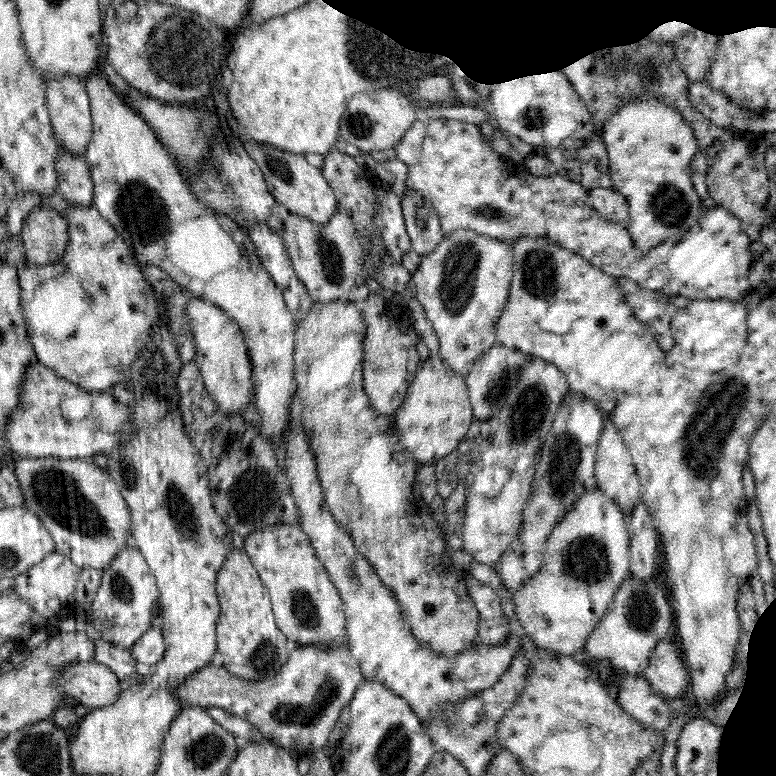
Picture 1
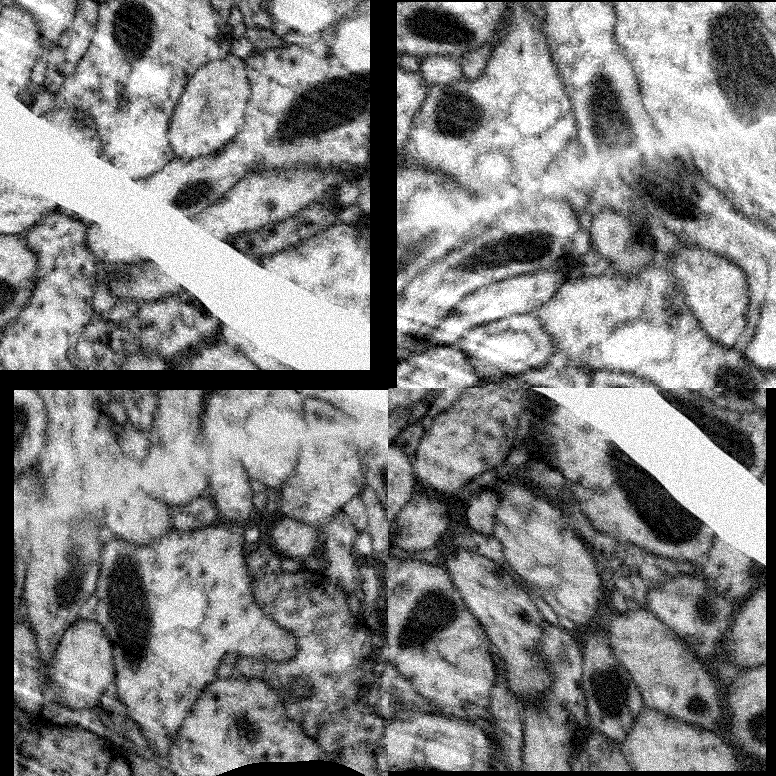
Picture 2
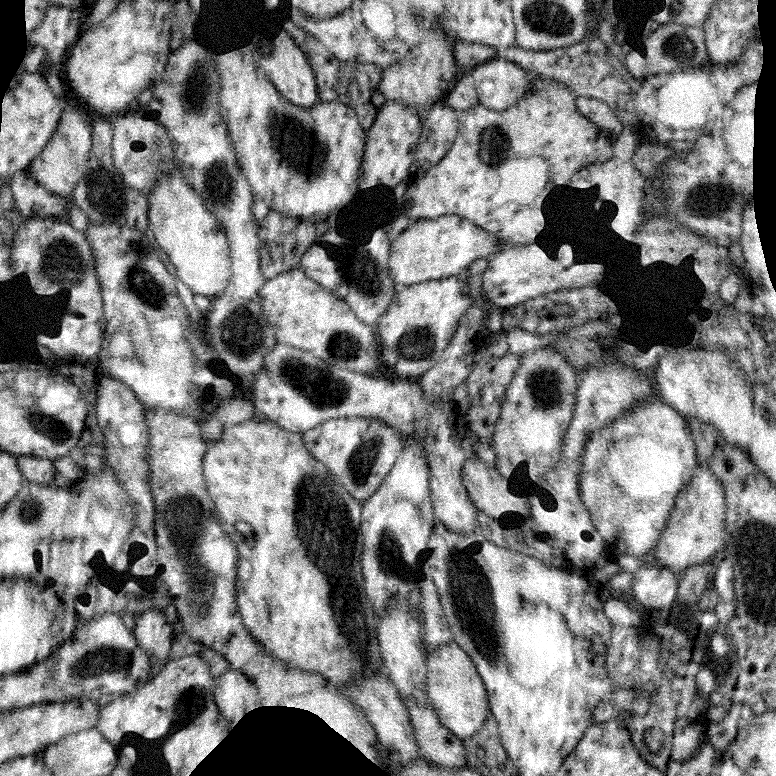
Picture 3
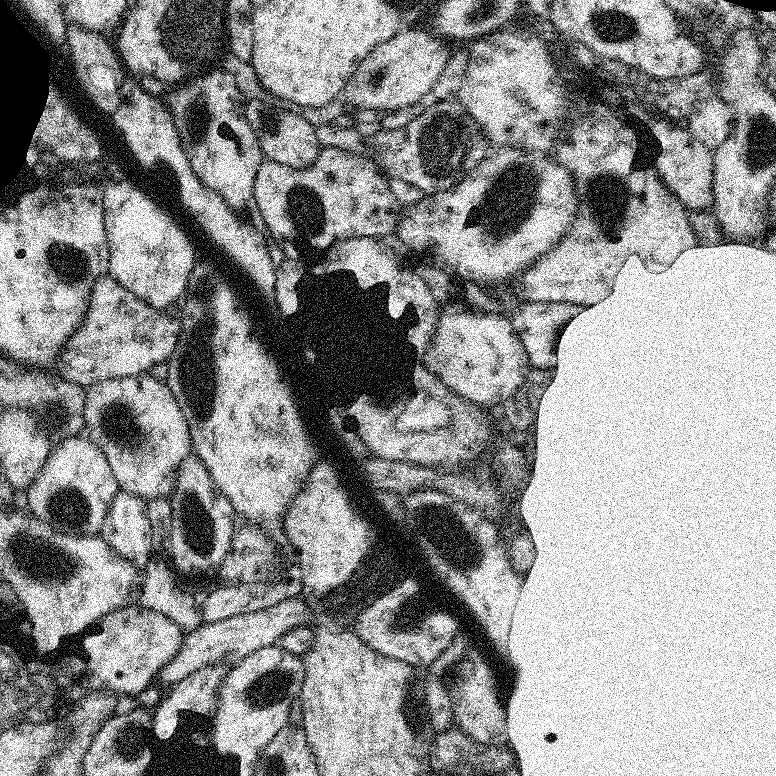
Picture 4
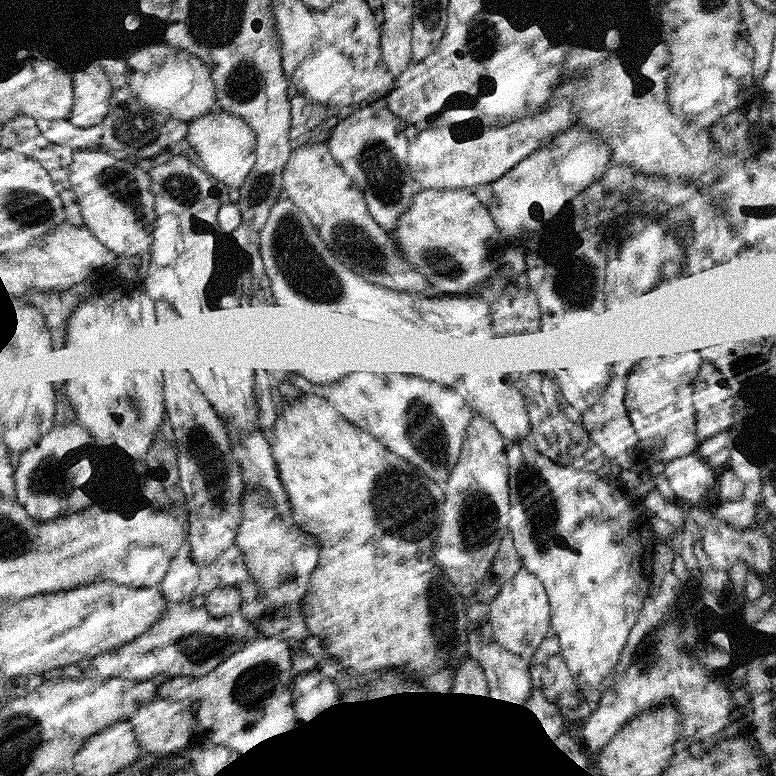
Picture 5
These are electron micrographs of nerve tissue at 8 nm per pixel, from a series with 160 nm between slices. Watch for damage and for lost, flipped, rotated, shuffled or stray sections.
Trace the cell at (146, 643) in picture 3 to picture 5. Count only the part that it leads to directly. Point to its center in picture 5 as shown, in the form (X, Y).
(225, 603)

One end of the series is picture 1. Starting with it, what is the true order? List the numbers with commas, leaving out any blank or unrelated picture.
1, 4, 5, 3, 2

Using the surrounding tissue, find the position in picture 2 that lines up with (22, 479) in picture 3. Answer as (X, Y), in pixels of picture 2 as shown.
(440, 89)

